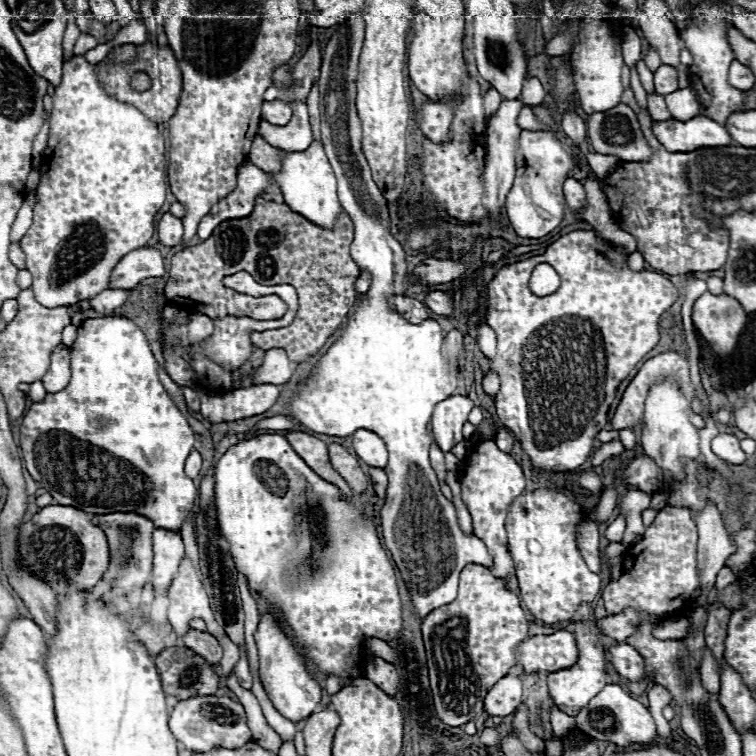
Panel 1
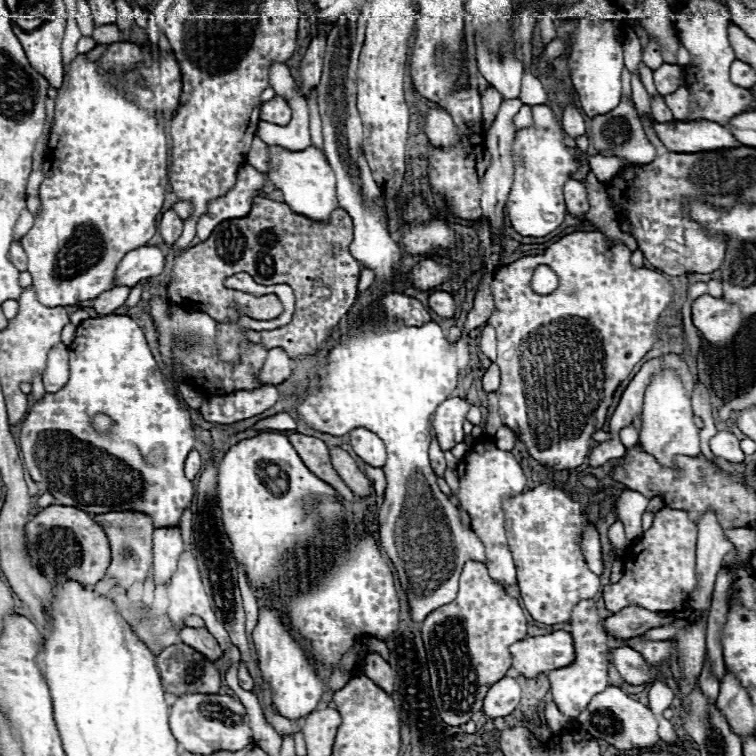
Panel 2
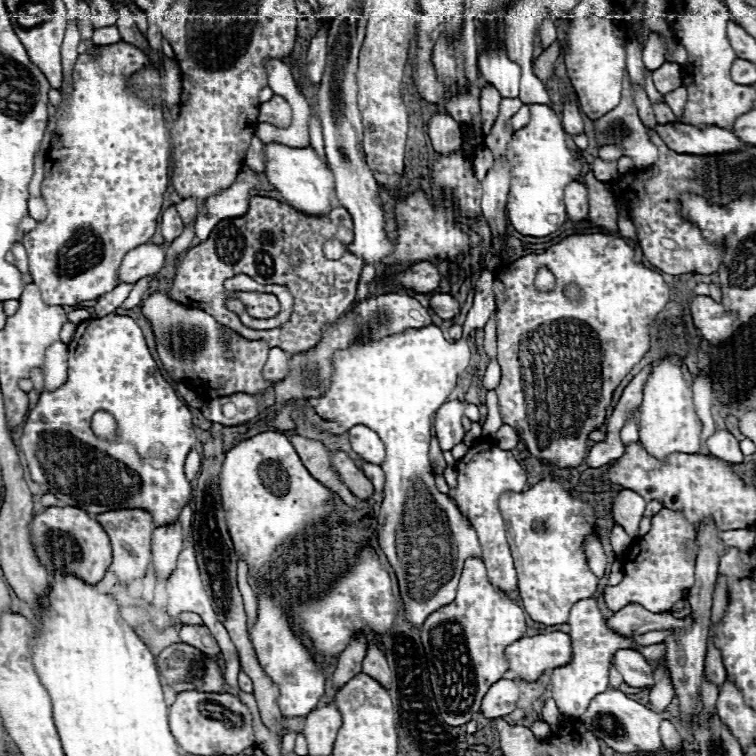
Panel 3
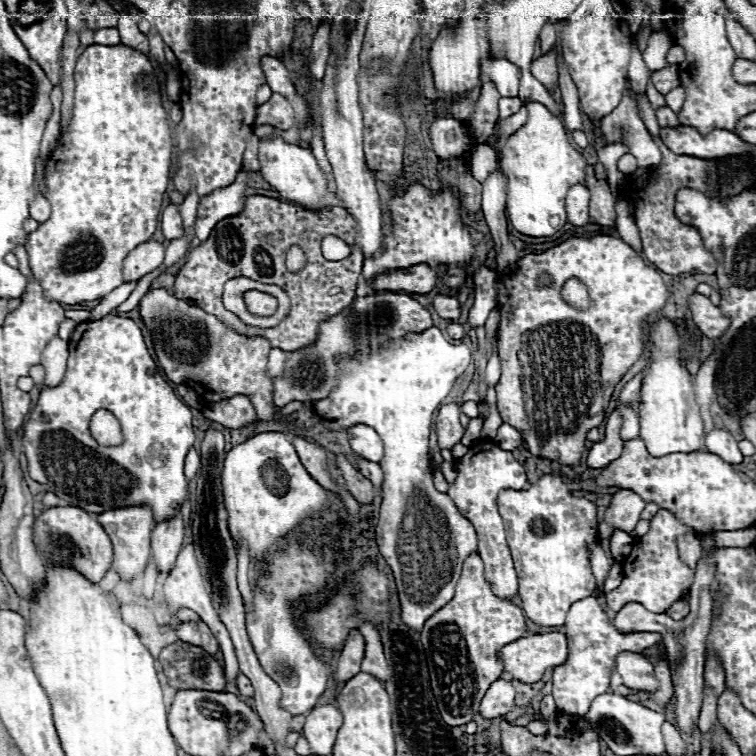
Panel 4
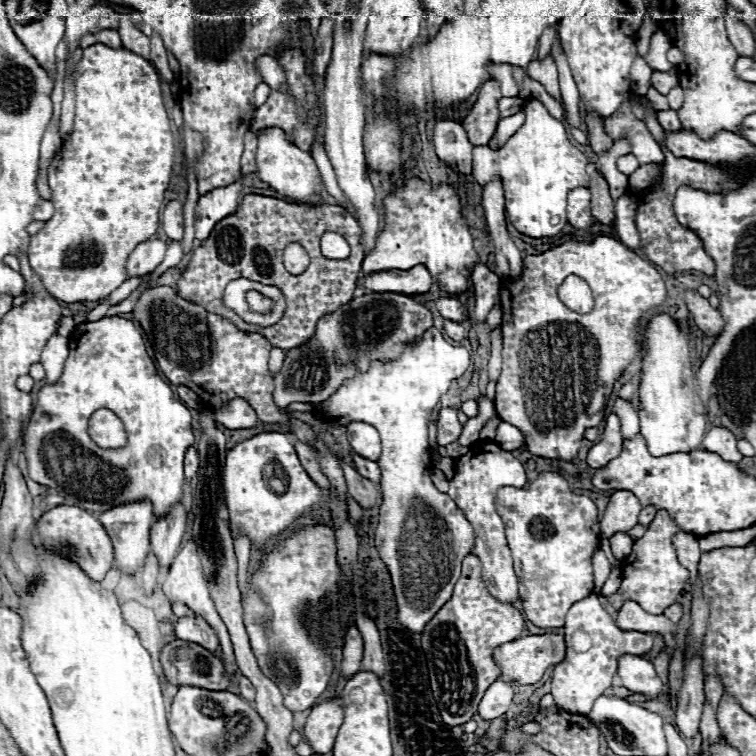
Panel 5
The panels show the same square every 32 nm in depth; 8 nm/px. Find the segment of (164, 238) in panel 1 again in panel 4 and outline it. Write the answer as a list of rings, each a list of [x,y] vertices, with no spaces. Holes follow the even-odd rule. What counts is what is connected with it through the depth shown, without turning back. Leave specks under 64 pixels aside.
[[[170,204],[162,212],[162,234],[166,236],[166,240],[174,240],[174,238],[180,238],[184,234],[182,218],[178,214],[178,204]]]

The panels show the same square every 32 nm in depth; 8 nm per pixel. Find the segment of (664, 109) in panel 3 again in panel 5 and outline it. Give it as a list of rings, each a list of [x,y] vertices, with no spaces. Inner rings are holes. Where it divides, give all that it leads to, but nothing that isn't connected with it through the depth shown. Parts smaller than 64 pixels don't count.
[[[658,110],[656,116],[658,116],[660,126],[662,126],[664,130],[668,130],[668,132],[676,132],[676,130],[682,128],[682,124],[680,124],[680,120],[678,120],[678,114],[676,114],[674,110]]]

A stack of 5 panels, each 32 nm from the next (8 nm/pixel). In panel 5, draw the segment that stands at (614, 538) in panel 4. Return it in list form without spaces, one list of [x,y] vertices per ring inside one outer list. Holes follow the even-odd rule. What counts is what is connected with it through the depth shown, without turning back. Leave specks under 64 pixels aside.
[[[616,532],[610,538],[610,546],[612,546],[612,554],[616,560],[624,560],[624,556],[628,556],[628,552],[632,550],[632,538],[626,532]]]

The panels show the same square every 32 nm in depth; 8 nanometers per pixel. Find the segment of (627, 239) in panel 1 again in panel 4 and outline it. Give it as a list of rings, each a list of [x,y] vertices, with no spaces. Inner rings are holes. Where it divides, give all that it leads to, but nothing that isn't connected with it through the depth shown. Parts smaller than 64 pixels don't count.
[[[586,168],[586,188],[590,190],[590,218],[594,224],[616,228],[616,198],[606,180],[594,178],[594,168]]]

